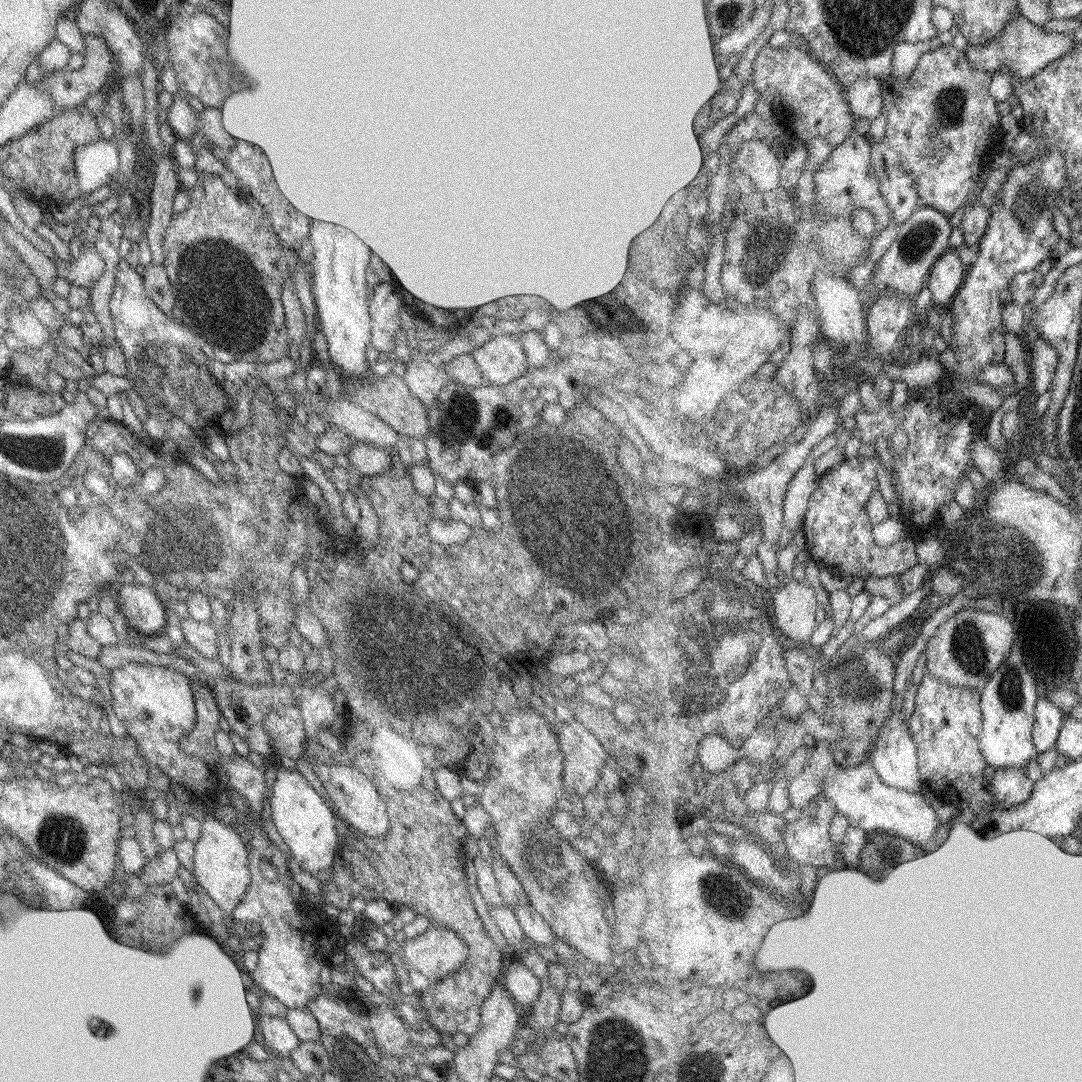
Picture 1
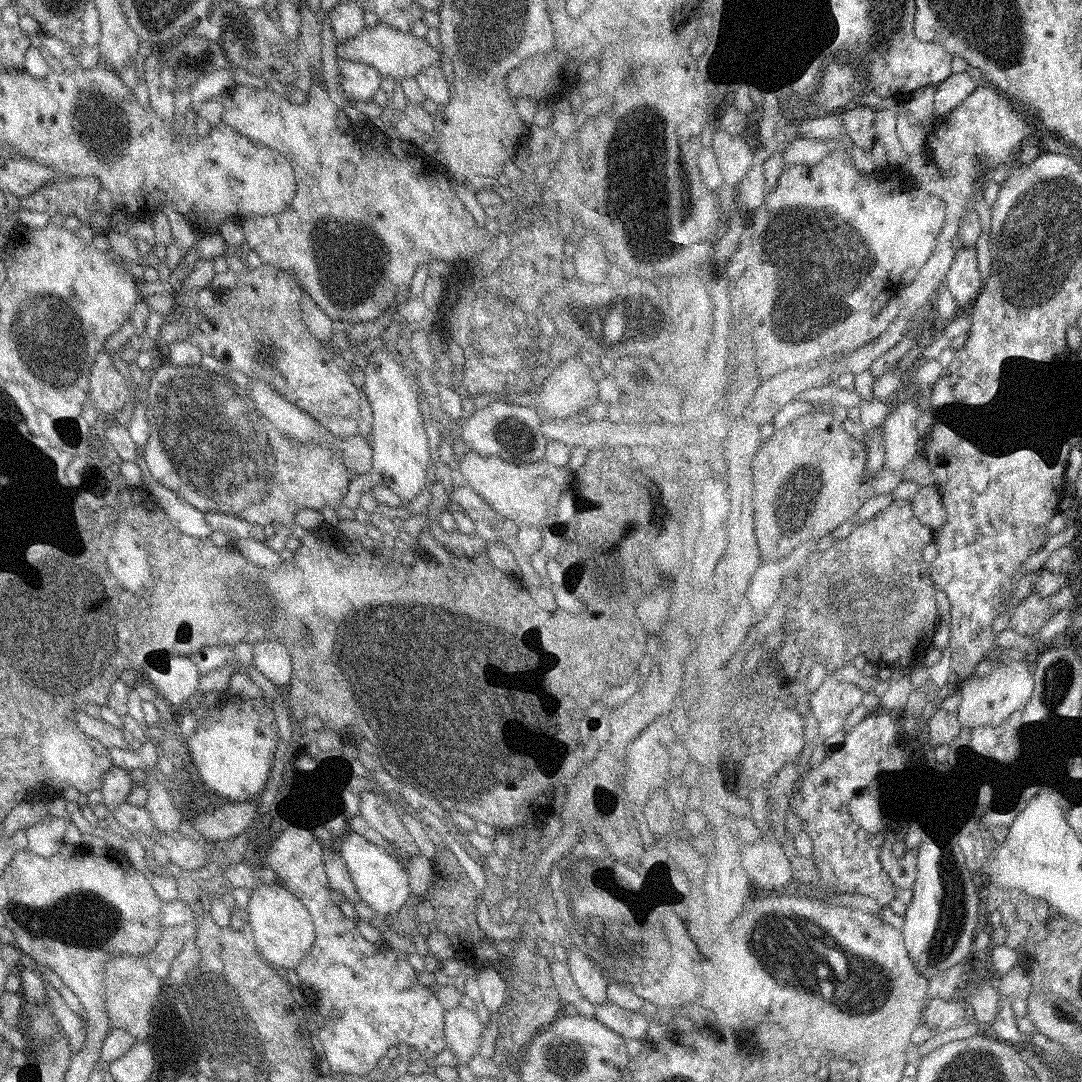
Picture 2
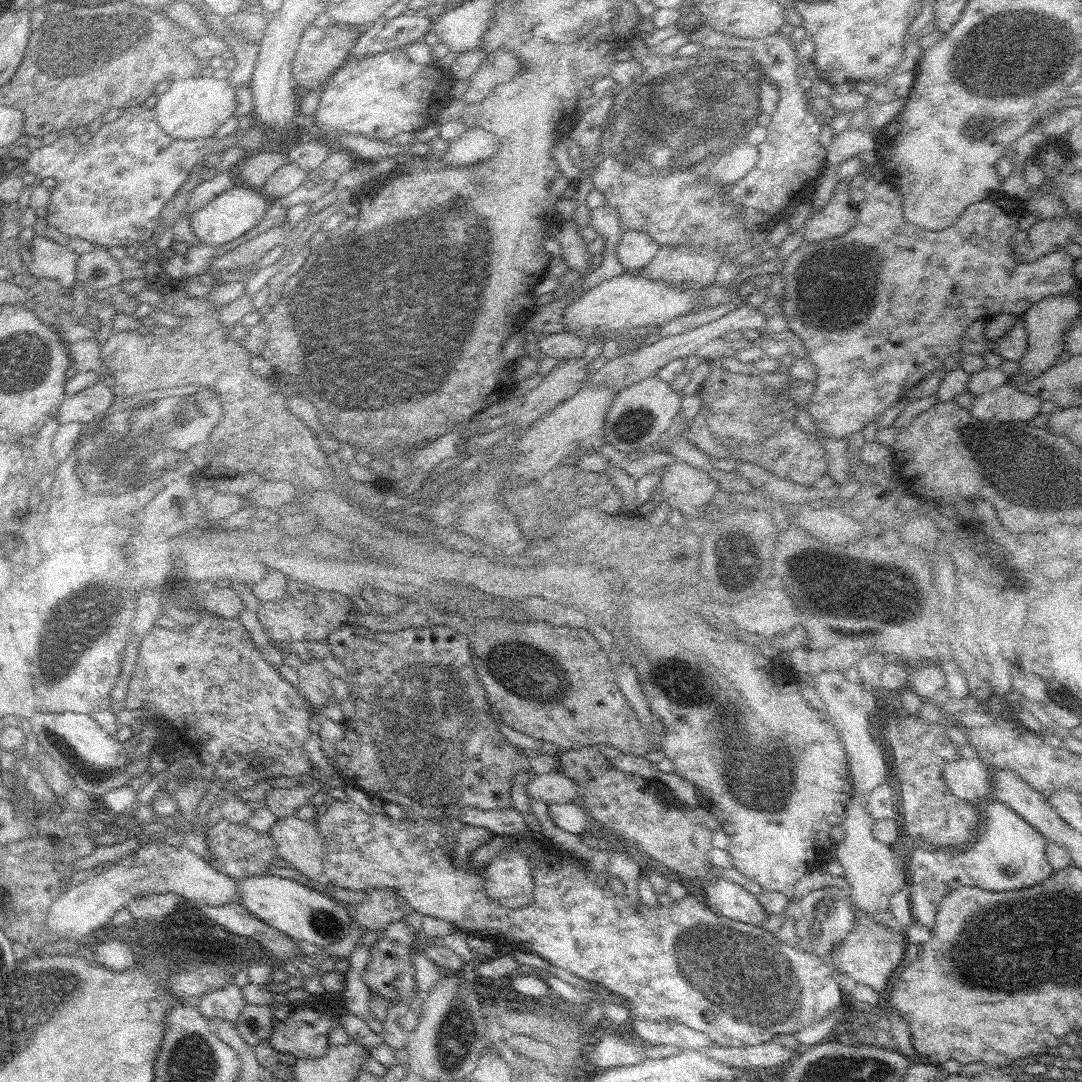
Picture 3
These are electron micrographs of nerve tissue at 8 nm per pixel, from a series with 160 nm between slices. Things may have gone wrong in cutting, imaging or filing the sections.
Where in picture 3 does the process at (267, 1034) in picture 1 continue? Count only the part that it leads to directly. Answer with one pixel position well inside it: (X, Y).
(0, 124)

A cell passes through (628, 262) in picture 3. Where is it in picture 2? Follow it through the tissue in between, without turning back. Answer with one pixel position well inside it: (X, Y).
(356, 453)

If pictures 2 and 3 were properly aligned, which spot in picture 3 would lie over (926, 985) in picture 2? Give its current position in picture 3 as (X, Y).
(36, 732)

